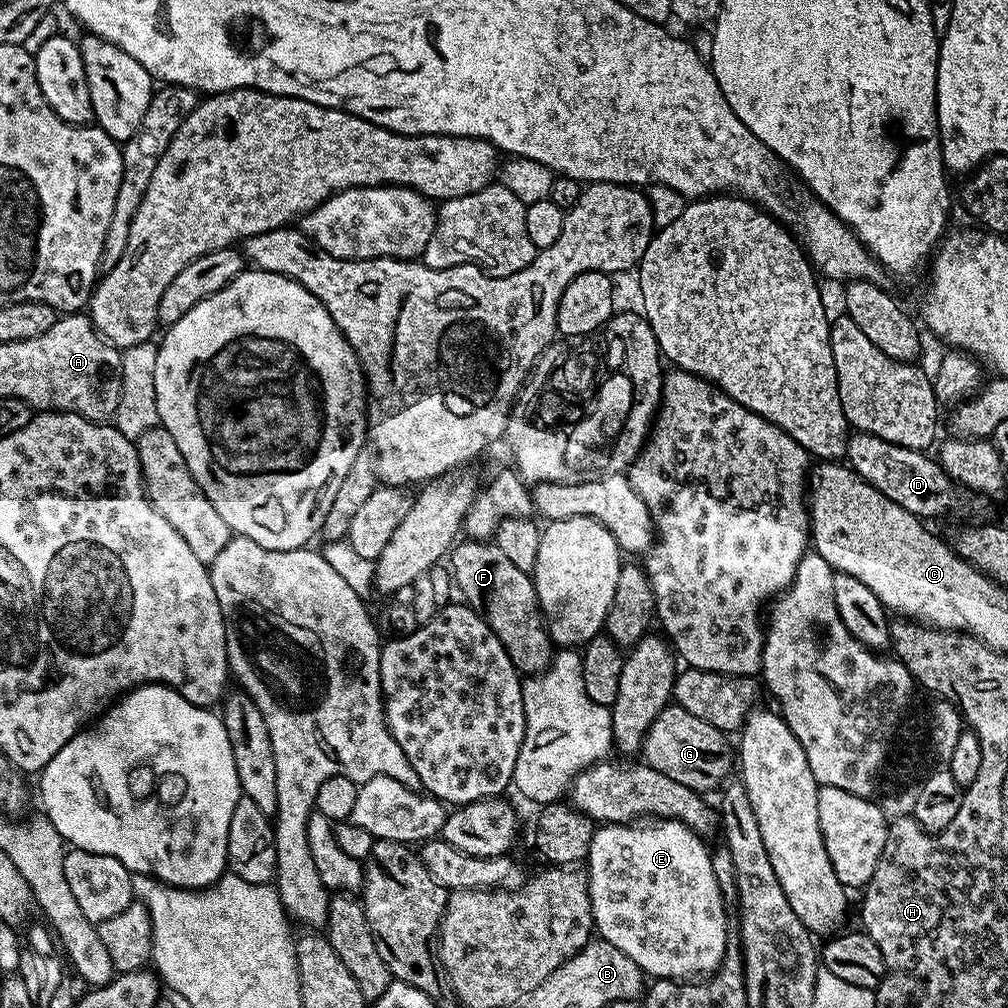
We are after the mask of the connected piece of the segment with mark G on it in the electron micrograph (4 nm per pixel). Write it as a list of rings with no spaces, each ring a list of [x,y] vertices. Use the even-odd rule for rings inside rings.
[[[669,703],[654,718],[642,745],[642,760],[654,770],[666,774],[690,790],[708,794],[711,788],[719,789],[734,772],[734,744],[725,733],[719,732],[710,722],[694,718],[690,710],[682,710],[678,703]]]

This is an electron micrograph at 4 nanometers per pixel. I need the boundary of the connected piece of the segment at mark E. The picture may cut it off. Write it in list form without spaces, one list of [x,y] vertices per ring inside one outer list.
[[[657,819],[645,823],[645,828],[640,824],[643,823],[605,823],[593,831],[586,871],[595,931],[599,939],[634,958],[640,971],[649,977],[683,981],[707,977],[719,968],[730,943],[729,909],[718,890],[718,878],[714,878],[712,852],[681,821]]]

